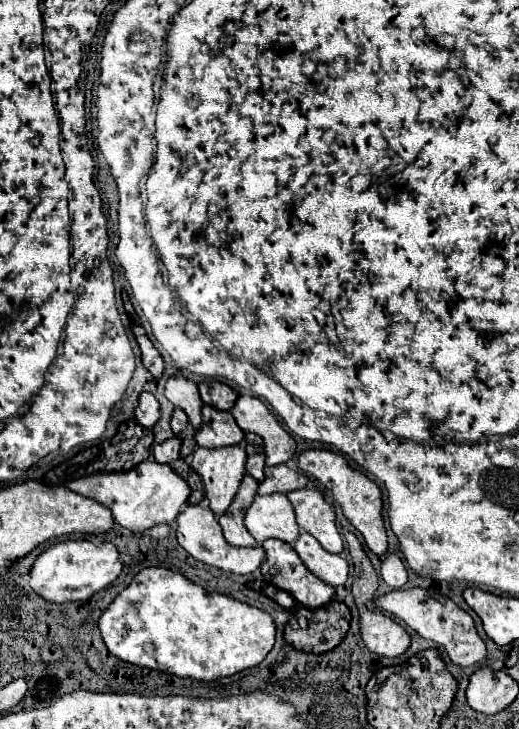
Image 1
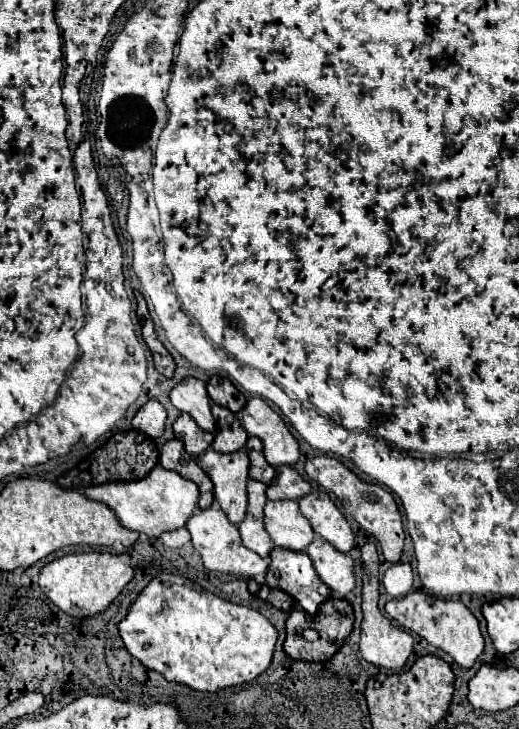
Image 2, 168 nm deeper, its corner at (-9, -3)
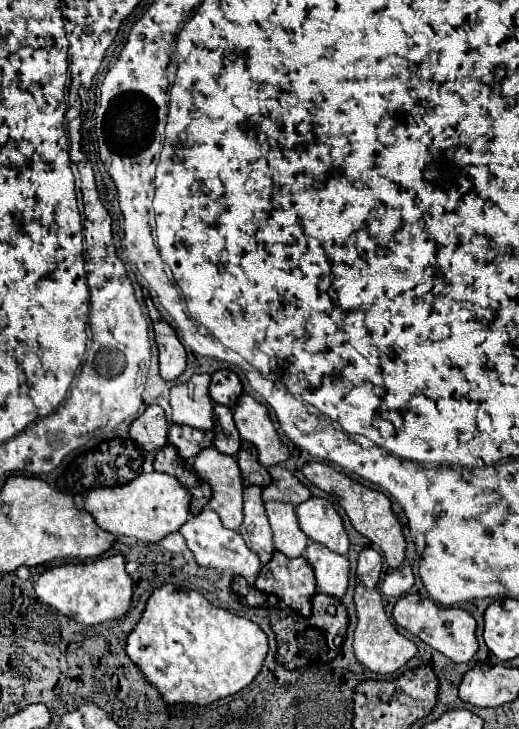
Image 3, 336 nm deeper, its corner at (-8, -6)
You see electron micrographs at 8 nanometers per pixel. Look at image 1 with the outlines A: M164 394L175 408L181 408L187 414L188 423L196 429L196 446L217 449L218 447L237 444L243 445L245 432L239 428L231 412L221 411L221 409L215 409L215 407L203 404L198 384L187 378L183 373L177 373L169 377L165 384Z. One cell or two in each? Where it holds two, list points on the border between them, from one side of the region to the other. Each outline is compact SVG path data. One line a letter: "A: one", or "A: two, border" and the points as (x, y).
A: two, border (204, 404), (201, 407), (201, 423), (198, 430)

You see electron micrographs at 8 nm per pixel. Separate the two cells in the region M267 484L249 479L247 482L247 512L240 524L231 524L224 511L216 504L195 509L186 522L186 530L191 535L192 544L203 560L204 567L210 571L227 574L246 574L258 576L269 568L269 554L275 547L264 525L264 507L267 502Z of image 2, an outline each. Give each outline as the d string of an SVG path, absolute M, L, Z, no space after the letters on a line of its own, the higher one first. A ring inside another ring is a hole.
M249 479L247 482L247 512L244 521L237 524L240 537L246 548L253 550L264 559L269 559L275 547L264 525L264 507L267 502L267 484Z
M216 504L205 509L195 509L185 527L192 537L191 543L199 553L207 570L227 574L246 574L246 576L258 576L268 571L269 559L262 558L244 546L238 526L231 524L224 511Z

